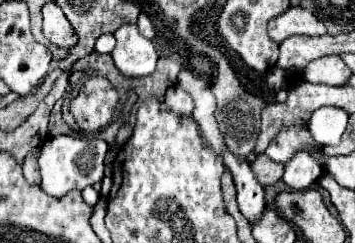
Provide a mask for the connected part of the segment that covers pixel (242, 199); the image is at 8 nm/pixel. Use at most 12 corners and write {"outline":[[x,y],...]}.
{"outline":[[227,147],[223,161],[237,185],[237,203],[247,219],[265,205],[249,163]]}

